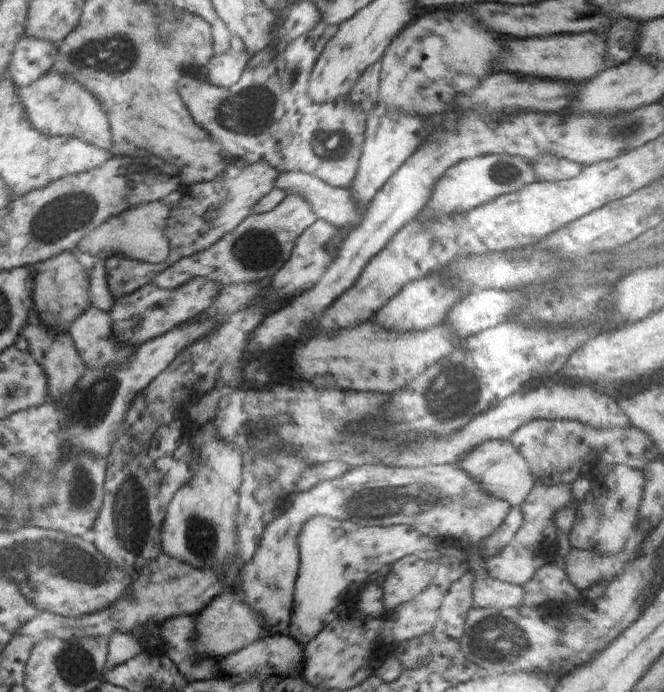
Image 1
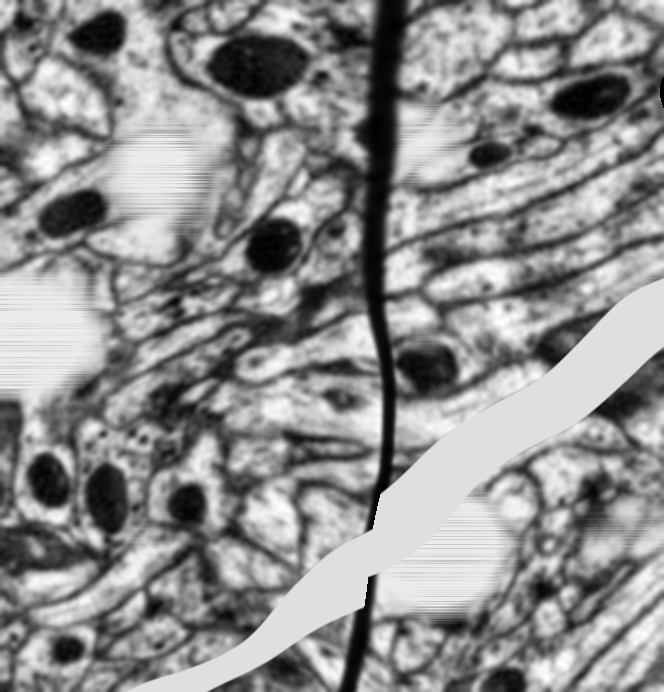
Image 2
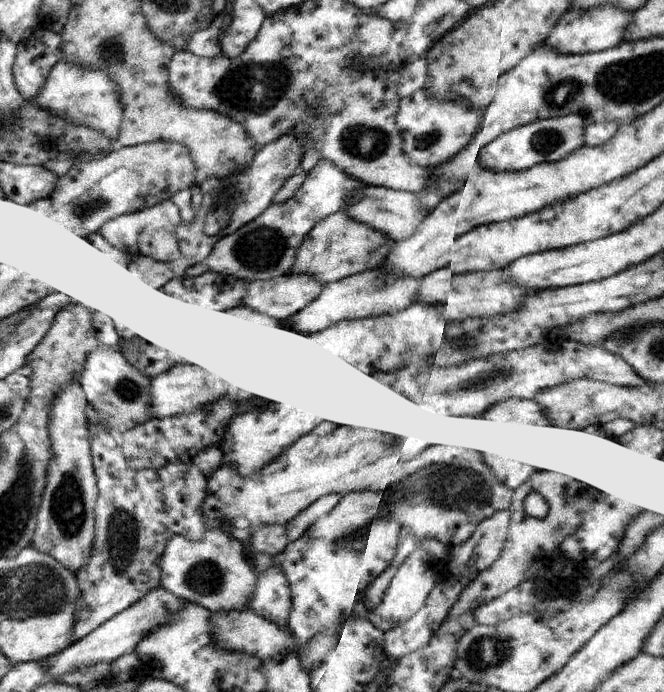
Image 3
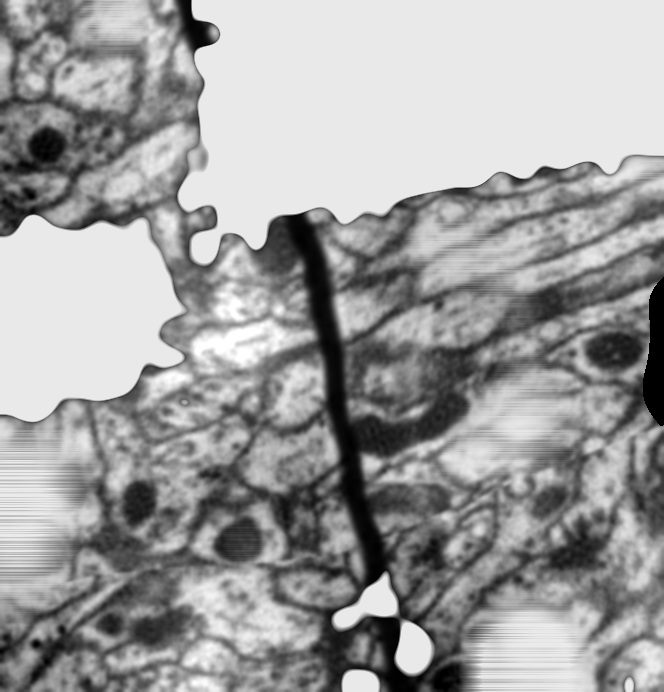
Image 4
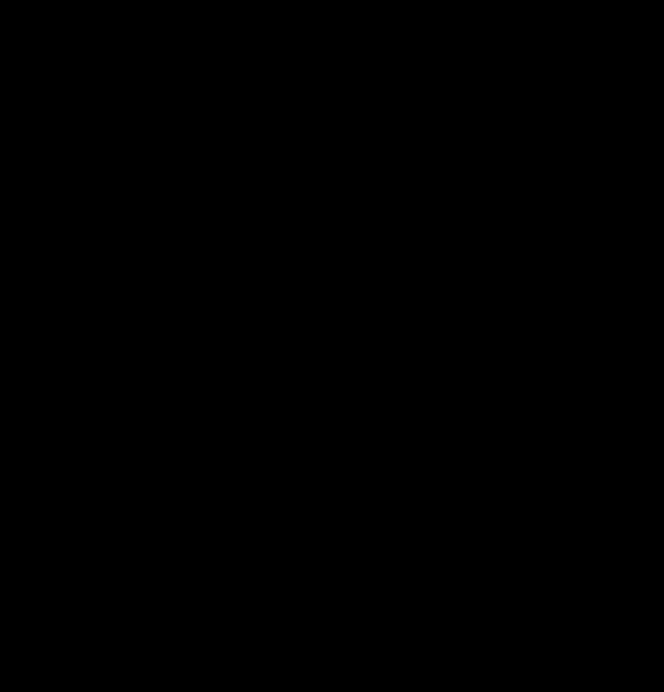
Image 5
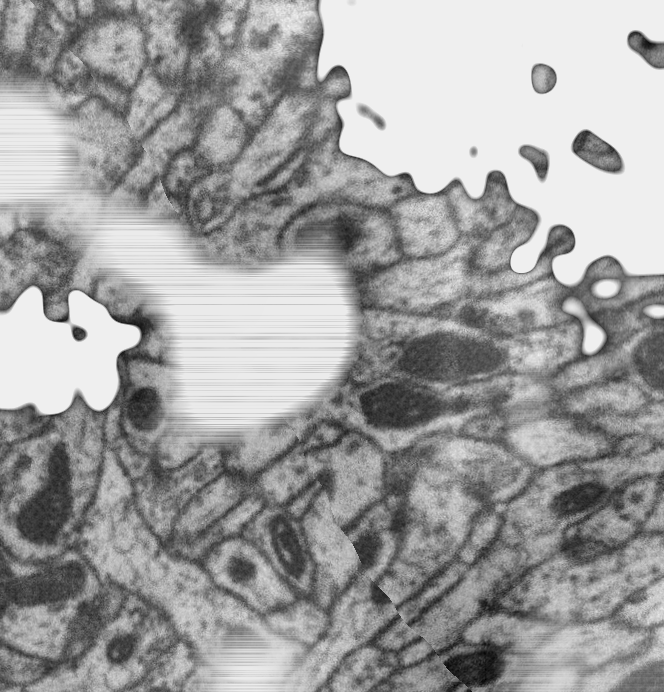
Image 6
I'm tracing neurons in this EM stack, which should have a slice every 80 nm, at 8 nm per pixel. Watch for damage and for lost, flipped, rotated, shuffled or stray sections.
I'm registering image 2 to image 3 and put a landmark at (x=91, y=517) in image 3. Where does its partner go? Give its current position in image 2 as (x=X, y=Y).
(x=76, y=485)

